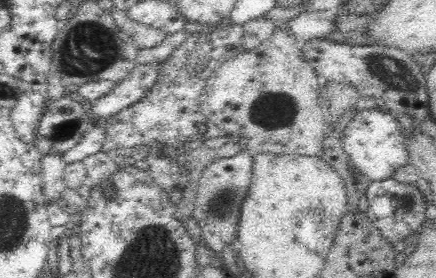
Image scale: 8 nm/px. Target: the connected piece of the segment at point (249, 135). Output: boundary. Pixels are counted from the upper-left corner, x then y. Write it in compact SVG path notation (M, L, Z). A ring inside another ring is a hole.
M284 24L277 26L273 34L259 44L257 49L244 51L235 56L208 78L201 93L201 108L206 110L209 120L225 134L237 137L246 150L257 154L318 154L318 143L325 136L325 117L321 114L317 73L303 59L300 43L290 35Z

